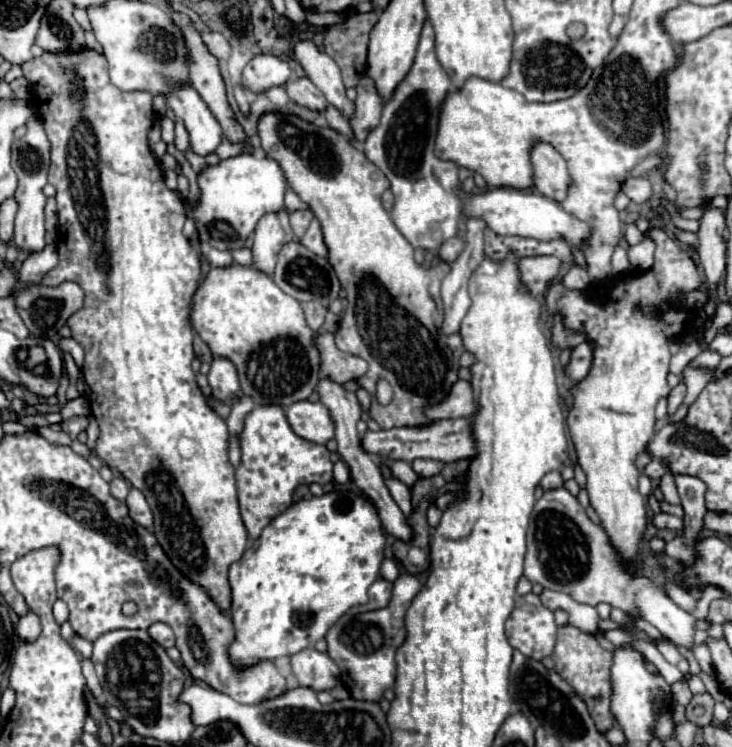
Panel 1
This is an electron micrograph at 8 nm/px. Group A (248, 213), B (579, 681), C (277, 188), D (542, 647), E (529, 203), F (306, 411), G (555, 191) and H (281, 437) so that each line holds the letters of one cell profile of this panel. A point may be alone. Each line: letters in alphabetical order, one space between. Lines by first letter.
A C
B
D
E
F
G
H

